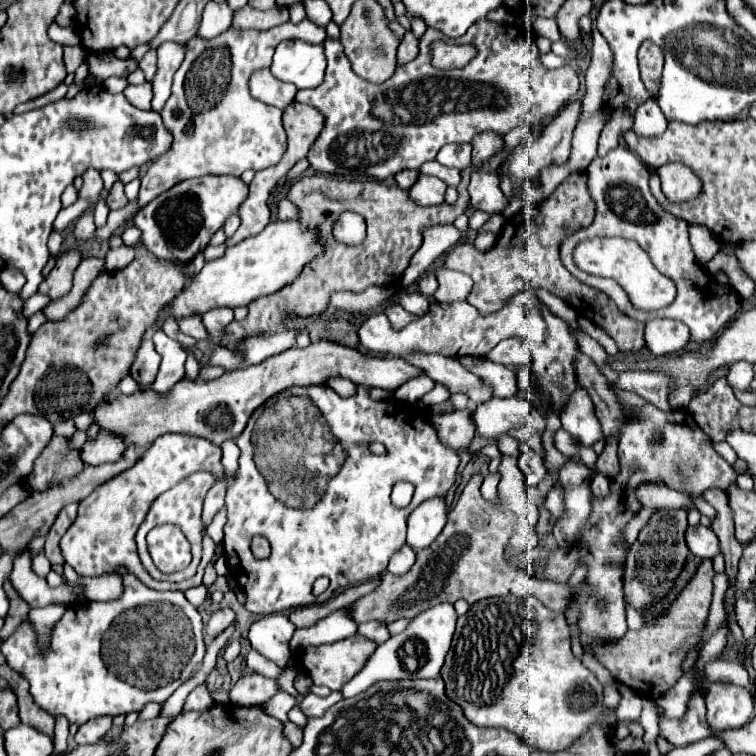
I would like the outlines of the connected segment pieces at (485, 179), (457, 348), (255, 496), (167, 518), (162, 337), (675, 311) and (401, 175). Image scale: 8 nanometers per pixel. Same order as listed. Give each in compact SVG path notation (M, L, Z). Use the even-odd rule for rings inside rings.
M473 172L469 194L471 194L471 206L485 210L489 214L501 214L507 206L507 198L499 188L499 172L491 174Z
M523 290L515 294L505 302L505 306L499 312L493 312L489 316L479 314L469 302L451 302L451 304L433 302L431 310L423 318L411 322L411 326L405 326L403 330L391 330L391 324L383 316L383 312L369 314L359 326L357 336L367 350L377 354L403 356L411 350L423 350L427 354L443 354L453 358L485 356L503 338L517 336L531 350L533 370L539 378L539 384L547 390L547 396L555 406L555 412L559 412L559 406L567 402L567 394L571 394L571 390L575 390L577 386L575 364L577 364L577 354L581 352L577 334L569 328L569 324L563 318L555 316L551 310L547 312L547 306L531 290Z
M329 386L291 388L289 394L305 396L319 408L327 426L331 428L331 434L339 440L341 446L345 446L347 458L341 464L341 470L329 480L325 494L317 500L317 504L313 508L309 508L309 510L289 508L267 490L267 482L263 482L263 476L255 468L253 446L251 446L253 422L247 424L243 434L235 440L241 450L241 458L239 458L237 478L229 476L229 482L227 482L225 506L229 510L229 520L225 524L225 542L223 544L225 544L225 554L229 560L229 572L237 584L239 584L239 562L241 562L241 576L251 576L257 582L271 582L271 584L239 584L247 596L245 608L253 614L285 612L285 610L293 610L297 606L311 606L313 602L321 604L321 602L327 602L335 592L349 588L353 584L361 584L363 580L371 580L371 578L379 576L381 572L385 572L387 564L389 564L389 556L395 550L399 550L399 546L403 546L403 542L406 542L407 516L427 498L445 496L445 492L455 482L455 474L457 474L457 466L459 466L457 452L453 452L451 448L443 446L439 442L435 430L429 426L429 422L425 418L427 414L413 404L409 406L395 398L375 402L369 398L369 388L361 388L361 386L357 386L357 394L351 398L341 398ZM369 442L381 442L387 452L381 456L371 454L367 448ZM399 480L409 480L415 486L413 500L407 508L393 506L393 502L389 498L393 484ZM253 536L263 536L273 546L271 556L265 558L267 562L255 562L255 556L251 554L251 548L249 548ZM293 576L305 576L305 580L301 584L283 584L283 582L289 582ZM319 576L327 576L331 580L331 584L321 596L313 596L311 586Z
M197 472L197 474L191 474L187 476L185 480L181 480L177 486L173 486L171 490L163 492L161 496L155 498L155 502L151 504L151 510L149 514L145 516L143 524L139 526L139 532L137 532L137 546L139 546L139 558L145 566L145 570L155 578L155 580L167 580L167 582L179 582L179 580L185 580L185 578L191 578L197 570L197 564L201 560L201 538L203 538L203 524L201 524L201 506L203 506L203 498L205 498L205 492L213 486L213 478L211 474L203 474L203 472ZM159 524L177 524L183 534L187 536L187 540L191 542L191 554L193 554L193 560L191 564L185 568L185 570L179 570L179 572L173 572L173 574L165 574L161 570L157 570L157 566L153 564L151 556L149 556L149 550L147 550L147 542L145 542L145 536L151 528L159 526Z
M161 328L155 330L153 334L153 342L155 348L161 354L161 366L159 366L159 374L155 378L155 382L151 386L145 386L145 390L153 390L157 394L167 394L173 390L173 386L185 378L185 360L187 354L181 348L179 342L171 340Z
M621 144L613 148L605 158L595 158L587 168L587 192L595 202L595 210L597 210L595 220L589 228L583 228L579 234L571 234L561 246L561 262L575 278L605 292L609 298L615 300L619 310L623 310L627 316L639 322L647 322L651 318L681 320L683 324L689 326L693 342L711 340L739 312L741 308L739 294L735 294L731 286L723 286L715 282L715 278L711 286L711 278L707 276L703 266L695 260L685 222L671 218L671 214L663 214L663 208L655 202L649 190L649 168L639 158L635 158L631 150L623 148ZM595 236L621 236L621 238L635 240L651 256L657 270L667 274L677 284L675 302L663 310L643 312L631 304L627 292L615 280L591 276L581 271L573 262L573 250L579 242L591 240Z
M399 170L399 172L395 174L395 182L397 182L399 188L409 190L409 188L417 182L417 176L419 176L417 170Z

